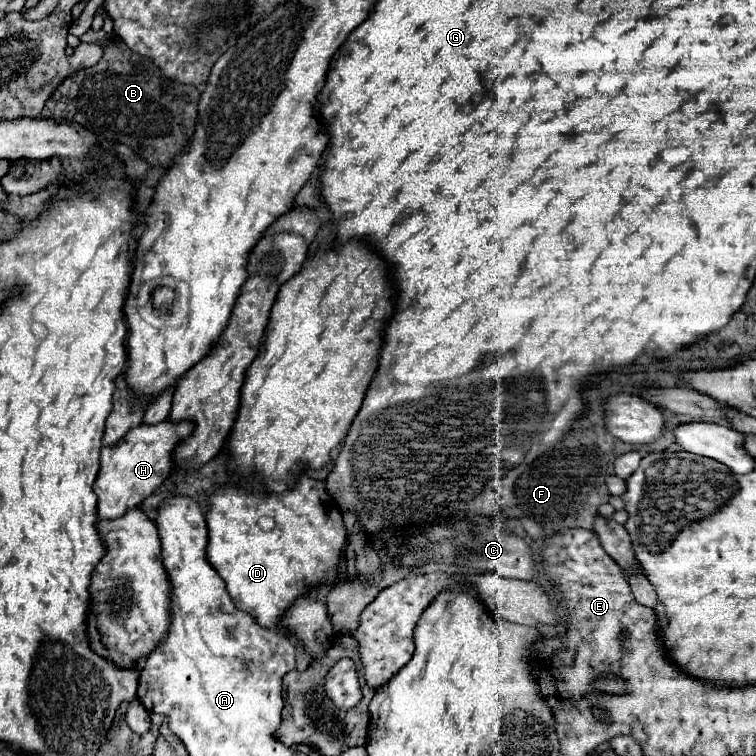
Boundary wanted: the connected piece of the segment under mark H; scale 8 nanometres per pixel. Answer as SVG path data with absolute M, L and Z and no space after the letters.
M158 422L158 424L140 424L126 432L126 438L116 446L102 448L100 472L94 482L94 492L98 496L98 518L118 518L126 510L136 508L144 498L148 498L174 470L174 450L186 440L194 430L194 422Z

